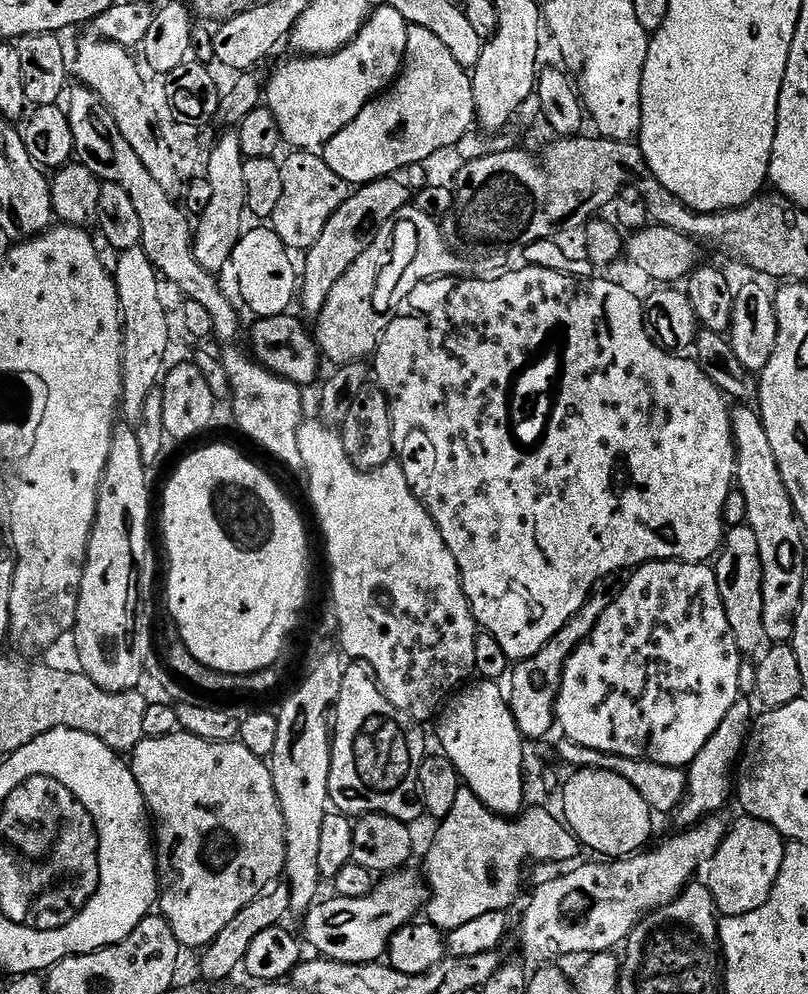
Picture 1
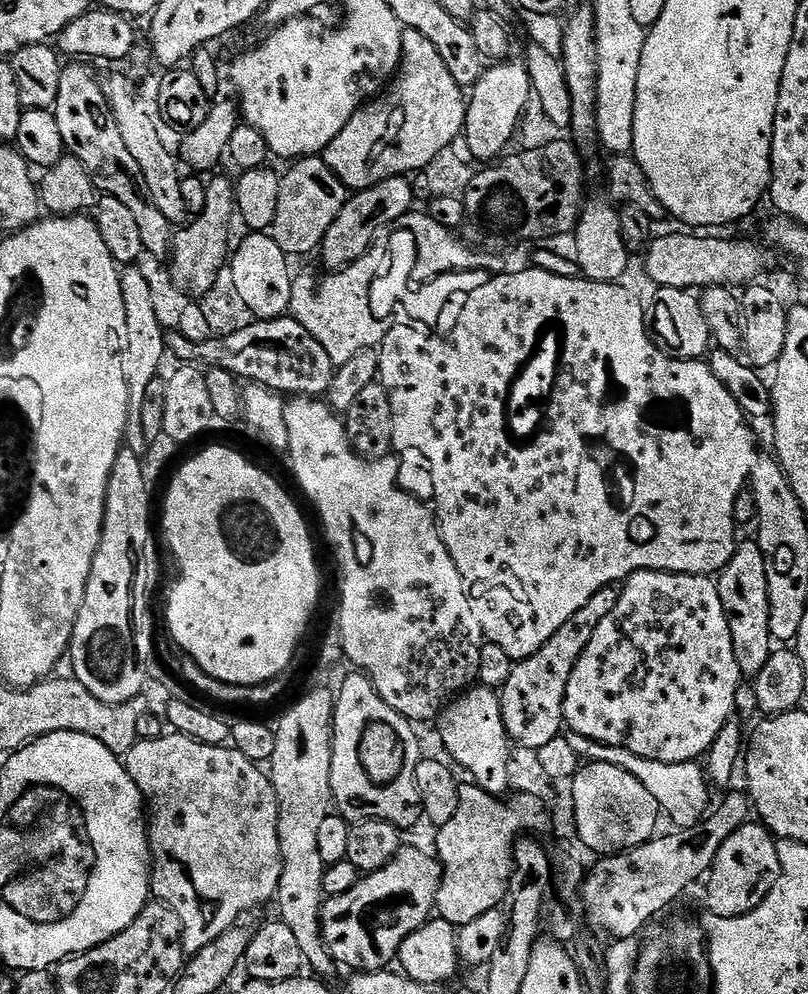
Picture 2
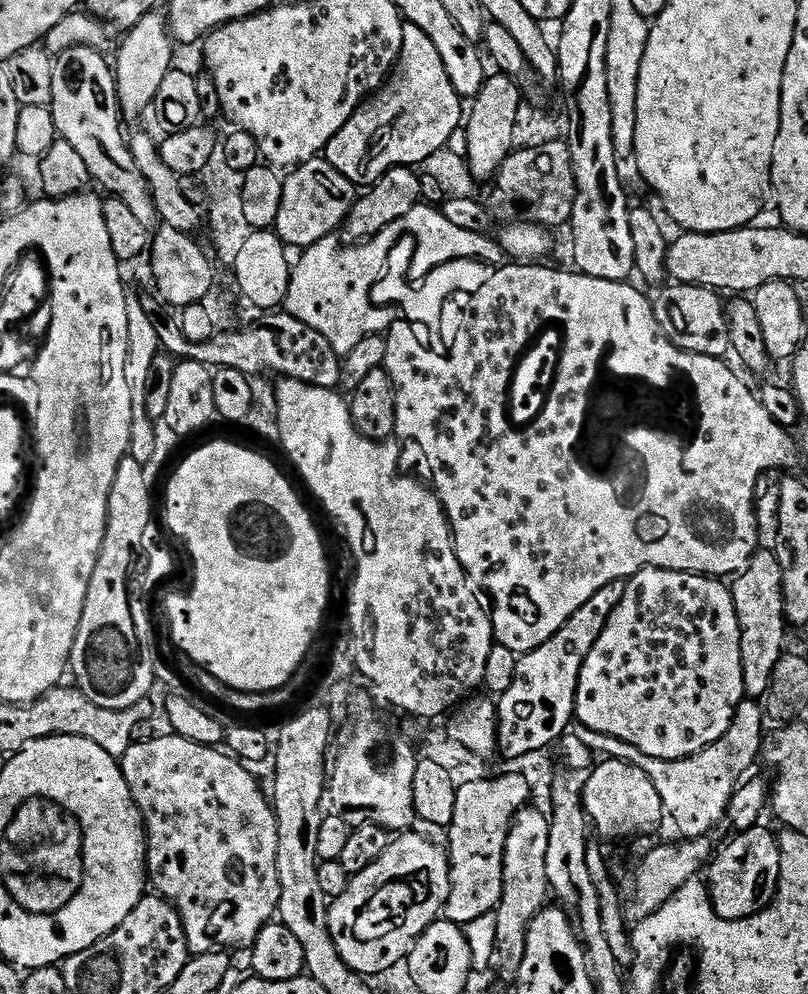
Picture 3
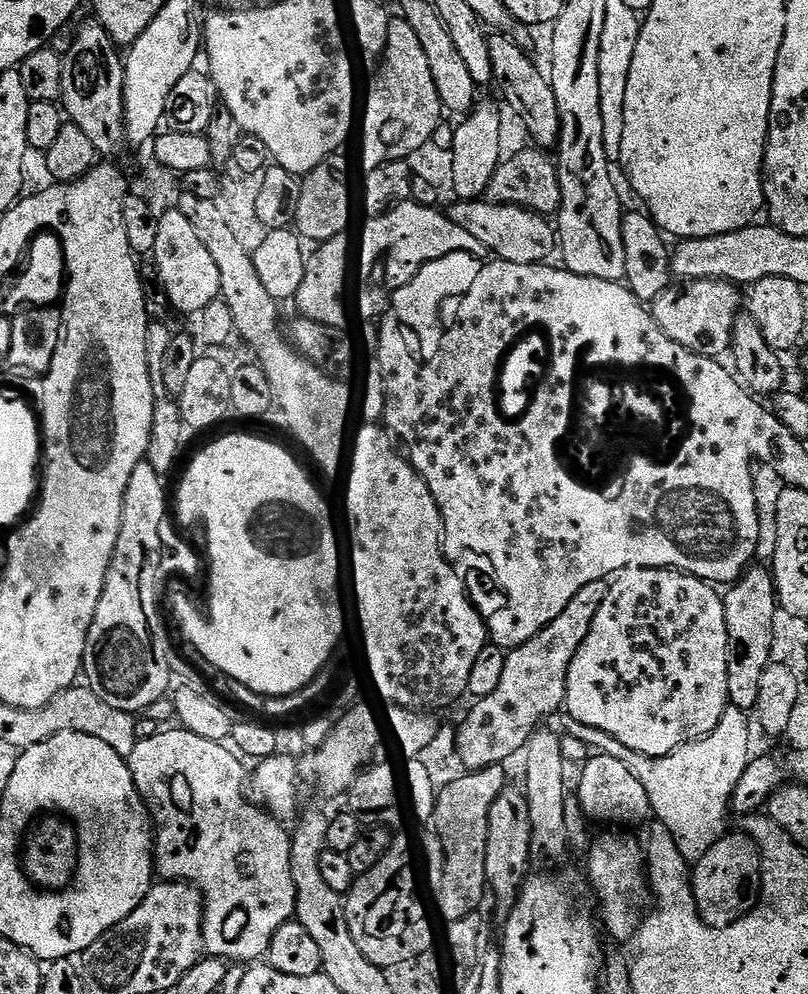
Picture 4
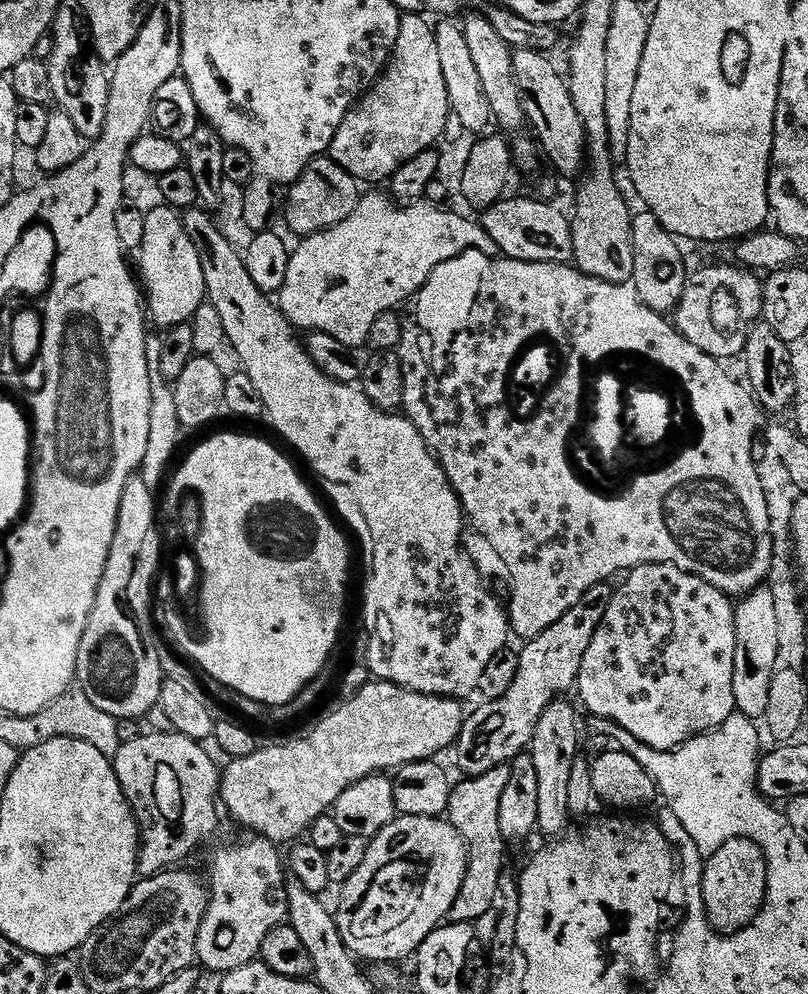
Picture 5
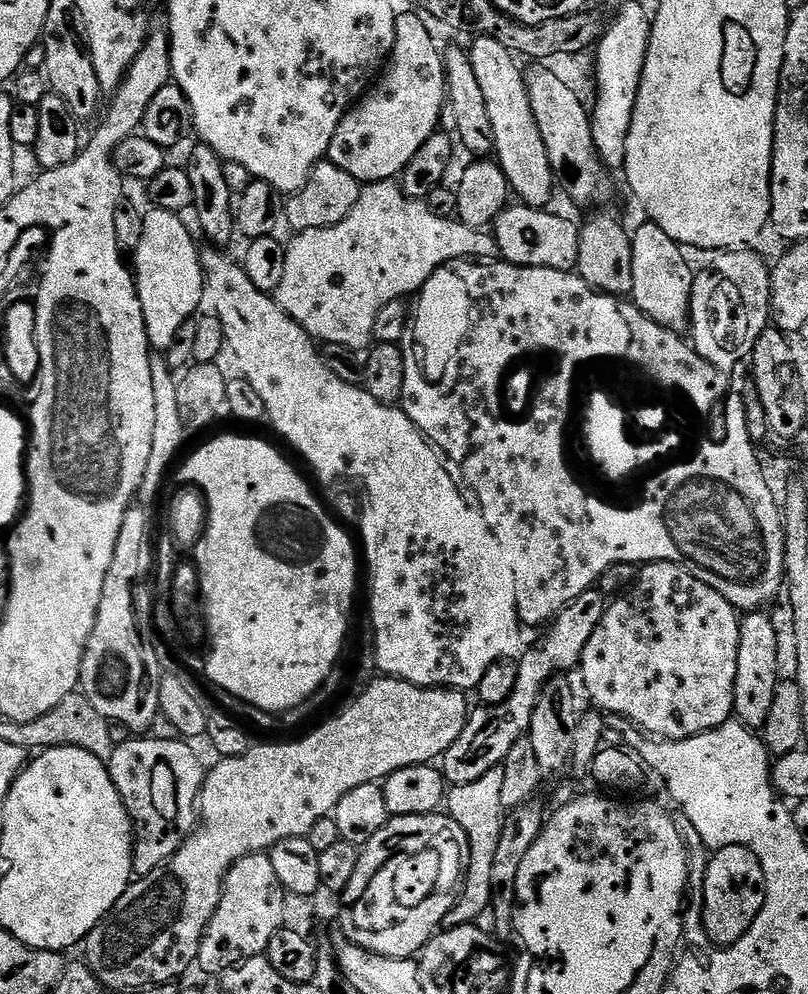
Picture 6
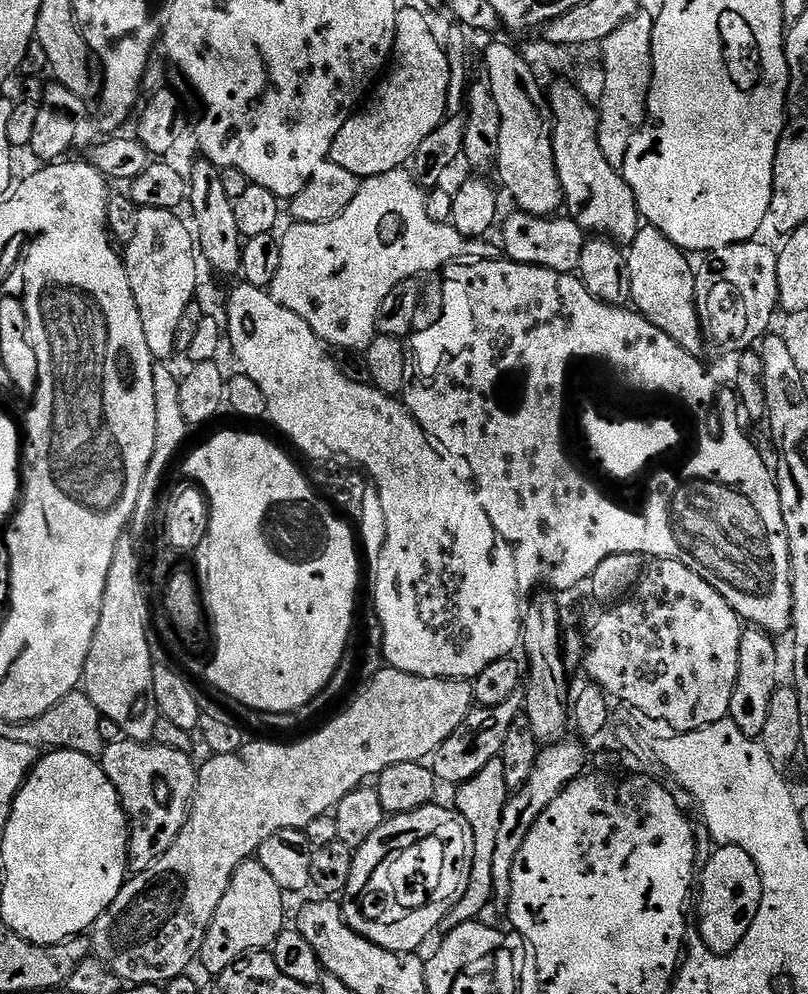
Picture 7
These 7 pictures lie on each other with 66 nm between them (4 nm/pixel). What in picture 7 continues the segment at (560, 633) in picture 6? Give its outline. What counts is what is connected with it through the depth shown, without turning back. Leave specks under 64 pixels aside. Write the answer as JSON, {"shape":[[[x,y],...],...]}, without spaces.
{"shape":[[[518,694],[511,696],[495,708],[472,709],[463,720],[462,726],[433,753],[432,769],[437,781],[443,785],[446,783],[459,786],[482,770],[482,767],[488,765],[490,761],[497,759],[505,744],[506,736],[517,717],[521,715],[522,709],[523,697]]]}

